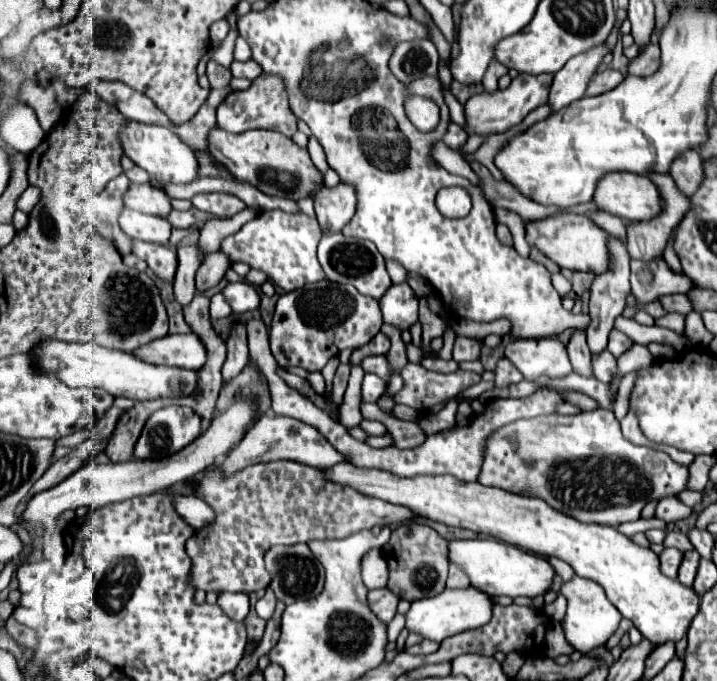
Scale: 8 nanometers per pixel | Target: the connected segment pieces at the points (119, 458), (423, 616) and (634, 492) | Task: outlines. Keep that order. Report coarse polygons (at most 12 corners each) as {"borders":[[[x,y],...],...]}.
{"borders":[[[167,400],[139,402],[127,410],[105,454],[127,462],[145,420]],[[469,586],[415,600],[409,634],[443,642],[487,624],[491,598]],[[613,412],[517,420],[479,482],[619,526],[689,468]]]}

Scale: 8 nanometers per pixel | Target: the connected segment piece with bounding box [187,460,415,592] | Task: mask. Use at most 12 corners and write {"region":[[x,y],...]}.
{"region":[[291,460],[195,492],[215,520],[187,540],[193,586],[257,592],[277,544],[407,522],[405,506]]}

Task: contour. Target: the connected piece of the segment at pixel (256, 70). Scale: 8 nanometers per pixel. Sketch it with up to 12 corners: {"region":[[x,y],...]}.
{"region":[[255,60],[233,62],[231,72],[235,78],[255,80],[261,76],[261,66]]}

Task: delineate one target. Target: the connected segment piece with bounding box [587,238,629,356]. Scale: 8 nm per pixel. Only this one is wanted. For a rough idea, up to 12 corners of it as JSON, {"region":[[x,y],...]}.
{"region":[[611,238],[609,272],[595,276],[587,344],[607,348],[613,320],[625,310],[629,254]]}

